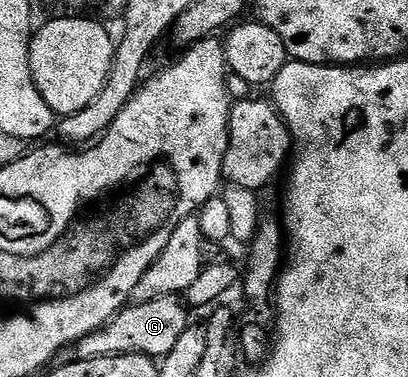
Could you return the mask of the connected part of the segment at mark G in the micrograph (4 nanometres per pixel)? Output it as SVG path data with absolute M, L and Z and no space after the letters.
M162 294L159 298L148 299L147 302L135 301L127 304L104 327L77 342L77 355L81 359L102 358L112 354L147 354L155 360L165 358L192 322L187 303L179 295L178 298L174 294Z

